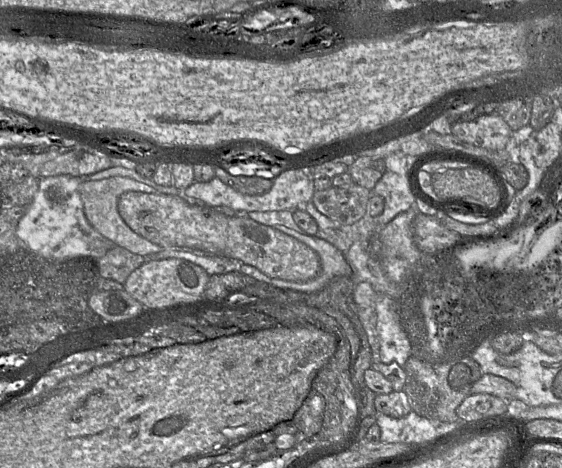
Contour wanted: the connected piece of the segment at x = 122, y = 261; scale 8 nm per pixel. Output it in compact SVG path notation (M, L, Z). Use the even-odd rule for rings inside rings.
M115 245L96 261L97 273L124 284L128 276L145 262L145 257Z

